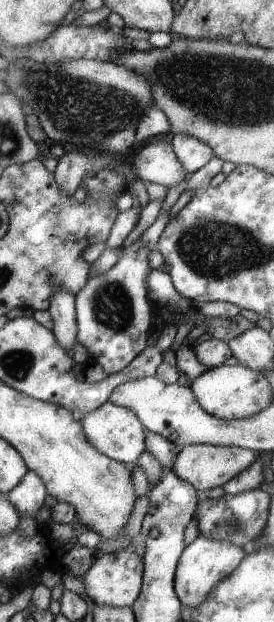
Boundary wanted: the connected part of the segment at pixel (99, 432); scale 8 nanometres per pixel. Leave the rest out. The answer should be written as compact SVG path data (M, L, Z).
M106 401L95 410L86 413L79 421L81 432L87 444L91 444L99 454L123 464L135 464L139 454L144 452L143 446L146 431L135 414L127 408L116 406Z

